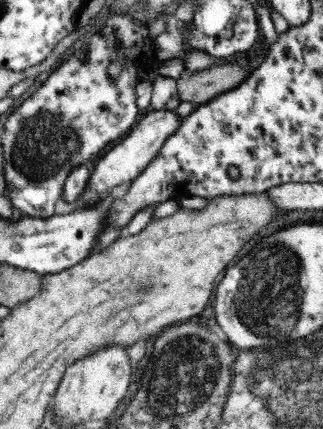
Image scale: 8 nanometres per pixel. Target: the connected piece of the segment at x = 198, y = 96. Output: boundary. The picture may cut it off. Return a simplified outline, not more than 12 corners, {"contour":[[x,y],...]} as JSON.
{"contour":[[221,63],[177,78],[182,101],[204,103],[249,72]]}

